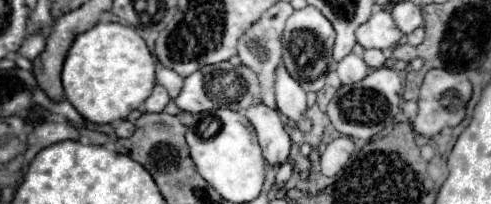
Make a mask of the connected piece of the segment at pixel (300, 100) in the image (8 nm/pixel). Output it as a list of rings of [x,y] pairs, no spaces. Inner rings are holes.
[[[279,63],[275,71],[275,97],[277,97],[277,109],[287,115],[293,123],[297,123],[303,131],[309,131],[309,121],[305,121],[305,91],[301,85],[287,73],[285,65]]]

